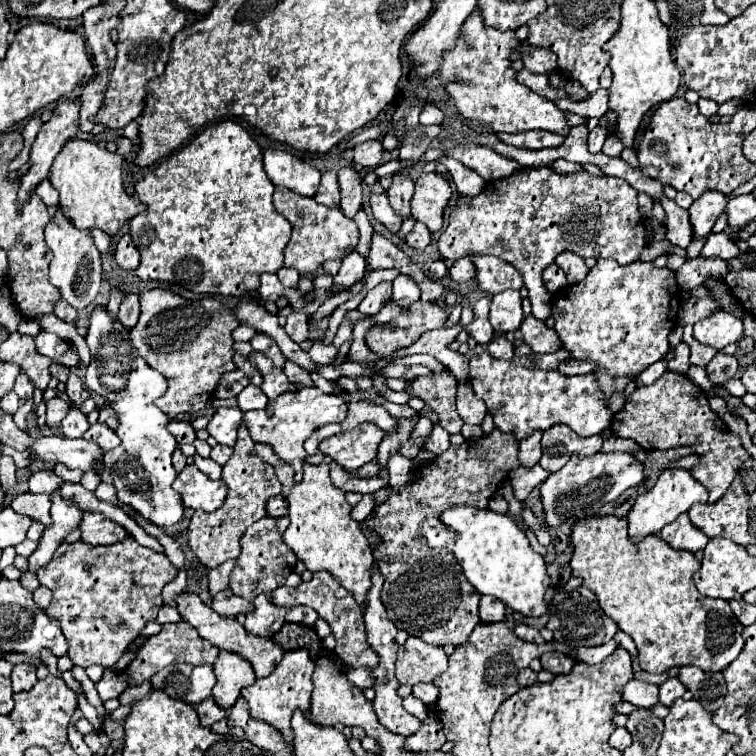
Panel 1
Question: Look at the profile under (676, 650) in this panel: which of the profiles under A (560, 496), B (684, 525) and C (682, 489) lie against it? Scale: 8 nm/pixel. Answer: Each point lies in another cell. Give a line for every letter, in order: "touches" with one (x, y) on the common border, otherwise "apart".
A: touches (585, 518)
B: touches (672, 547)
C: touches (630, 537)

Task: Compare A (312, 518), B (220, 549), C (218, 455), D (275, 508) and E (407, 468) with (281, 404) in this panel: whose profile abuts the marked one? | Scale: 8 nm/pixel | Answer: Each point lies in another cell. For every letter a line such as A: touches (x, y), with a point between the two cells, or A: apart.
A: touches (284, 461)
B: touches (248, 430)
C: apart
D: apart
E: apart

